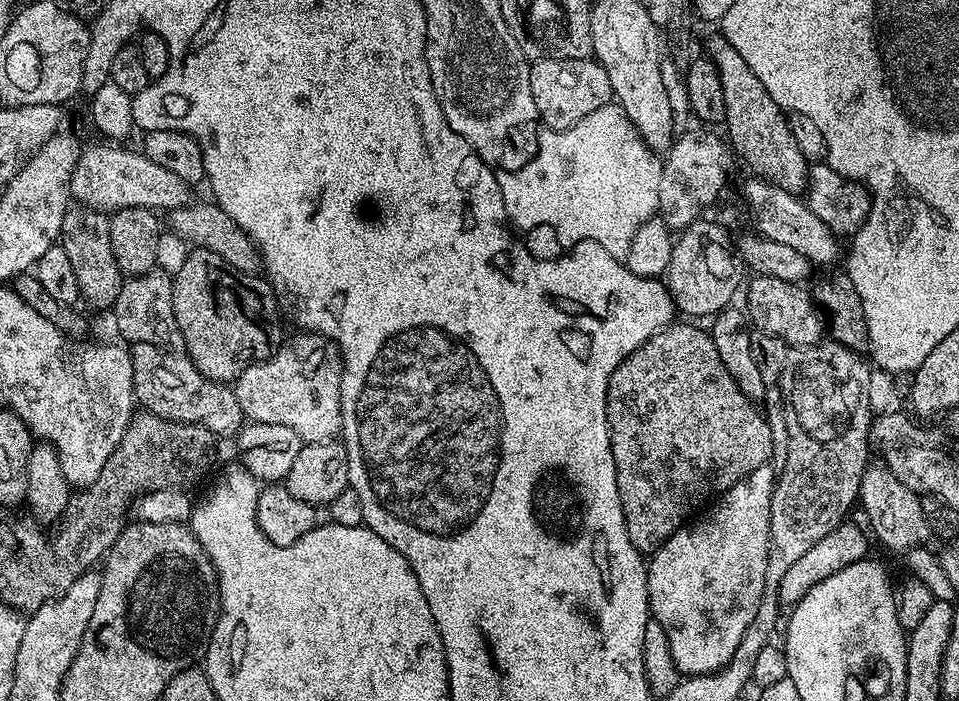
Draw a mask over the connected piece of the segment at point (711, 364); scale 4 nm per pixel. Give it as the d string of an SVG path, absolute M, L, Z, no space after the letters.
M673 323L658 335L648 339L645 344L635 348L616 367L608 383L608 433L618 478L618 494L622 502L624 525L628 531L628 537L641 554L657 552L679 528L684 527L686 521L693 515L691 512L695 508L703 509L713 498L729 492L742 478L746 478L746 474L750 474L750 470L758 470L758 466L767 464L773 459L770 426L763 411L753 401L748 400L742 394L742 390L738 390L734 378L730 378L730 374L726 374L726 366L722 366L722 358L718 358L718 346L714 346L711 335L705 329L703 332L702 329L695 328L692 325L695 323L684 323L688 324Z

